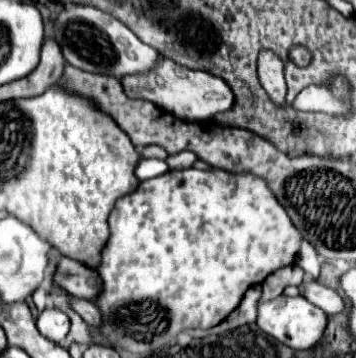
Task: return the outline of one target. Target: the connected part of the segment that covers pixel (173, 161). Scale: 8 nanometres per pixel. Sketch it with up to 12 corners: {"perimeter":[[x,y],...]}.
{"perimeter":[[193,152],[167,156],[169,170],[191,168],[197,156]]}

